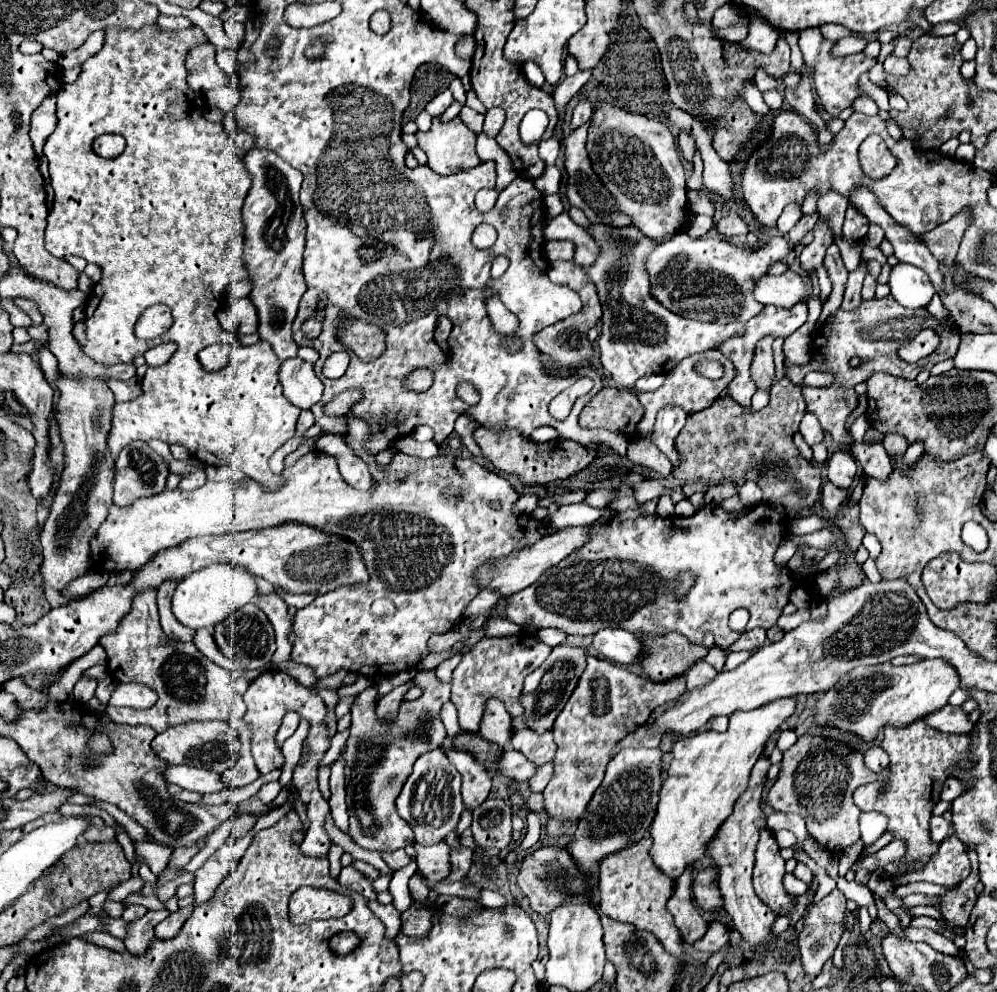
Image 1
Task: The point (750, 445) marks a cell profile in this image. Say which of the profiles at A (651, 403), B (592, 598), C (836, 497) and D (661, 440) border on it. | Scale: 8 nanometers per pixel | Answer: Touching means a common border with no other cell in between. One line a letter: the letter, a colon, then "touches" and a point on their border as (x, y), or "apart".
A: touches (705, 408)
B: touches (771, 506)
C: touches (820, 492)
D: touches (673, 443)

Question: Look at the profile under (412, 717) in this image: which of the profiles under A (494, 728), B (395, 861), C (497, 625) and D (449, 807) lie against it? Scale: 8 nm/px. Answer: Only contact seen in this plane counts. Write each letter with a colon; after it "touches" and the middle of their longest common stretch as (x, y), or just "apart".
A: apart
B: touches (392, 851)
C: apart
D: touches (401, 790)

